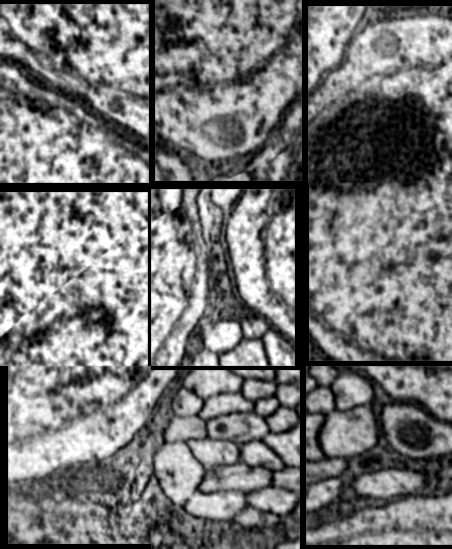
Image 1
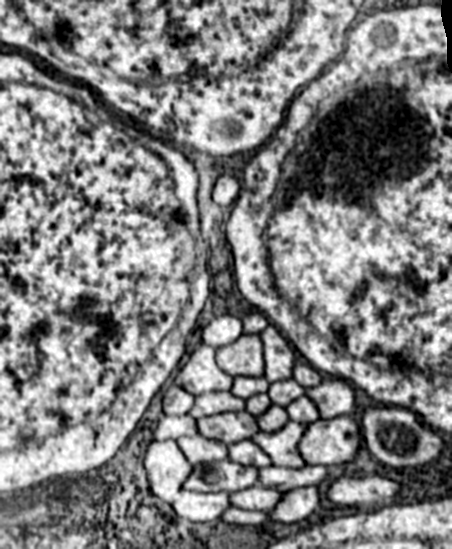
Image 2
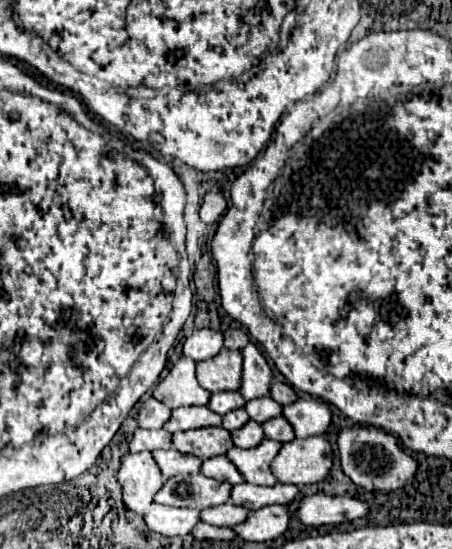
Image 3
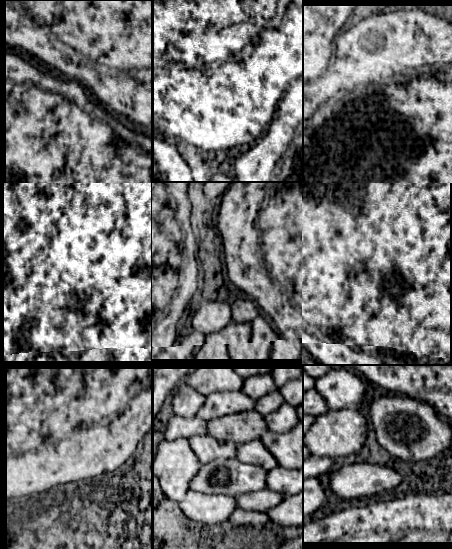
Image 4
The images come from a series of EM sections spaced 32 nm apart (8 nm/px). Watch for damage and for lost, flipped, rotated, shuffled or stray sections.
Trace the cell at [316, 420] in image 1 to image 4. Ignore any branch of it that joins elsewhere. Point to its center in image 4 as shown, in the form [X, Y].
[288, 448]

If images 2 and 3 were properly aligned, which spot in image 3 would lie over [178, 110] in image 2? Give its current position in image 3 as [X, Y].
[168, 125]

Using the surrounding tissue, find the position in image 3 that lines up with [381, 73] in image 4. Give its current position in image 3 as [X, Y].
[380, 91]

